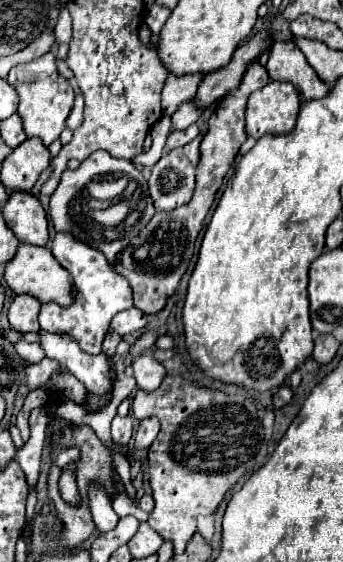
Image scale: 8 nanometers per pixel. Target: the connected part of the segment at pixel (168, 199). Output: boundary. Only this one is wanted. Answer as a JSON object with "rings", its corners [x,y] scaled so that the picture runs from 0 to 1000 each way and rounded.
{"rings":[[[589,238],[548,253],[548,260],[478,274],[449,292],[431,331],[455,370],[501,374],[554,359],[571,335],[566,324],[571,295],[583,288],[583,253]]]}

